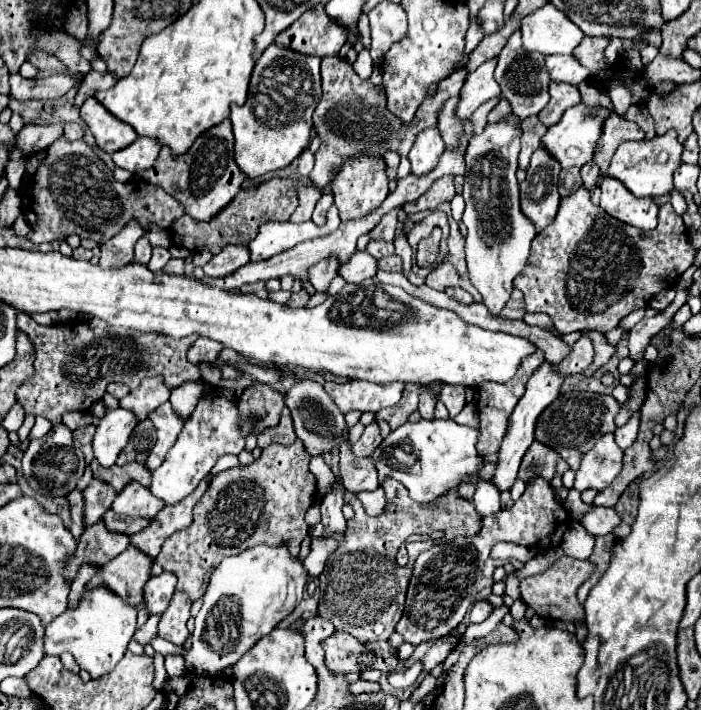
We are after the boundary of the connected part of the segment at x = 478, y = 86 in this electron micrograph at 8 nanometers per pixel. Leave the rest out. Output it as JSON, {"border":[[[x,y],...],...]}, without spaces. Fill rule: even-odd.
{"border":[[[496,58],[484,62],[480,68],[468,74],[460,90],[460,102],[456,106],[456,116],[460,116],[460,120],[470,118],[474,110],[488,98],[500,96],[500,86],[494,80],[494,68],[496,68]]]}

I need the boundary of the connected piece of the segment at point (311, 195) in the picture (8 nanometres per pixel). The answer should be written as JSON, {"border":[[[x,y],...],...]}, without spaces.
{"border":[[[300,182],[296,186],[298,186],[298,208],[290,216],[290,222],[304,222],[304,220],[310,220],[312,210],[314,210],[318,198],[322,196],[322,192],[318,192],[318,188],[314,188],[314,186],[304,186]]]}

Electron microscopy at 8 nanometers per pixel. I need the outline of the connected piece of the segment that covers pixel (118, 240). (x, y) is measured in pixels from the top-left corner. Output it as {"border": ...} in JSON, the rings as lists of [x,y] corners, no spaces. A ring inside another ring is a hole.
{"border":[[[130,222],[118,236],[114,236],[104,246],[100,246],[98,264],[102,268],[126,266],[134,258],[134,244],[140,236],[144,236],[144,230],[136,222]]]}

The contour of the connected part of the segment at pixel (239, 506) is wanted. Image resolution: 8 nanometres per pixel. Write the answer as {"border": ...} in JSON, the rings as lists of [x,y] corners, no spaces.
{"border":[[[296,440],[292,446],[270,444],[268,448],[262,450],[262,456],[254,464],[250,464],[246,468],[228,468],[228,470],[220,472],[218,476],[214,476],[204,498],[200,498],[200,502],[196,504],[192,524],[184,530],[172,534],[164,542],[160,554],[156,556],[156,564],[160,564],[164,572],[172,572],[178,578],[176,590],[186,592],[188,598],[192,602],[196,602],[198,598],[204,596],[212,570],[226,556],[240,554],[256,544],[268,544],[268,546],[286,544],[288,550],[292,552],[292,556],[296,556],[300,550],[300,542],[308,534],[308,524],[304,520],[304,514],[312,506],[314,494],[316,494],[316,478],[308,470],[308,464],[310,464],[310,456],[308,456],[306,448],[300,440]]]}

